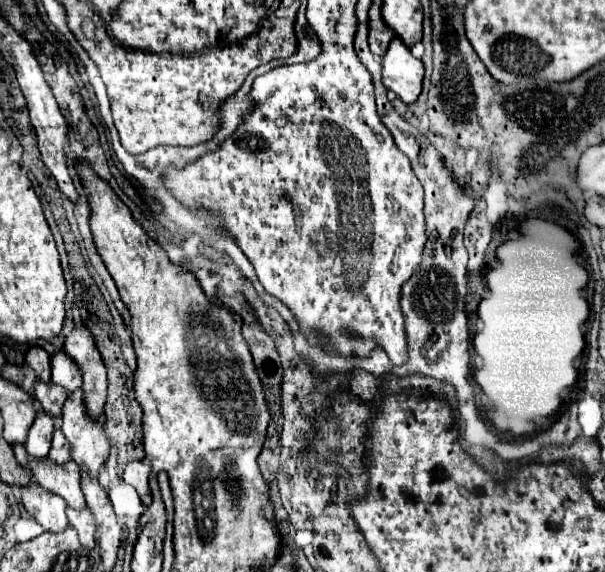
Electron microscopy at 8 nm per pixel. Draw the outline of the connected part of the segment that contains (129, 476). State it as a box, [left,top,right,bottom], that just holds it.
[122,460,152,506]

